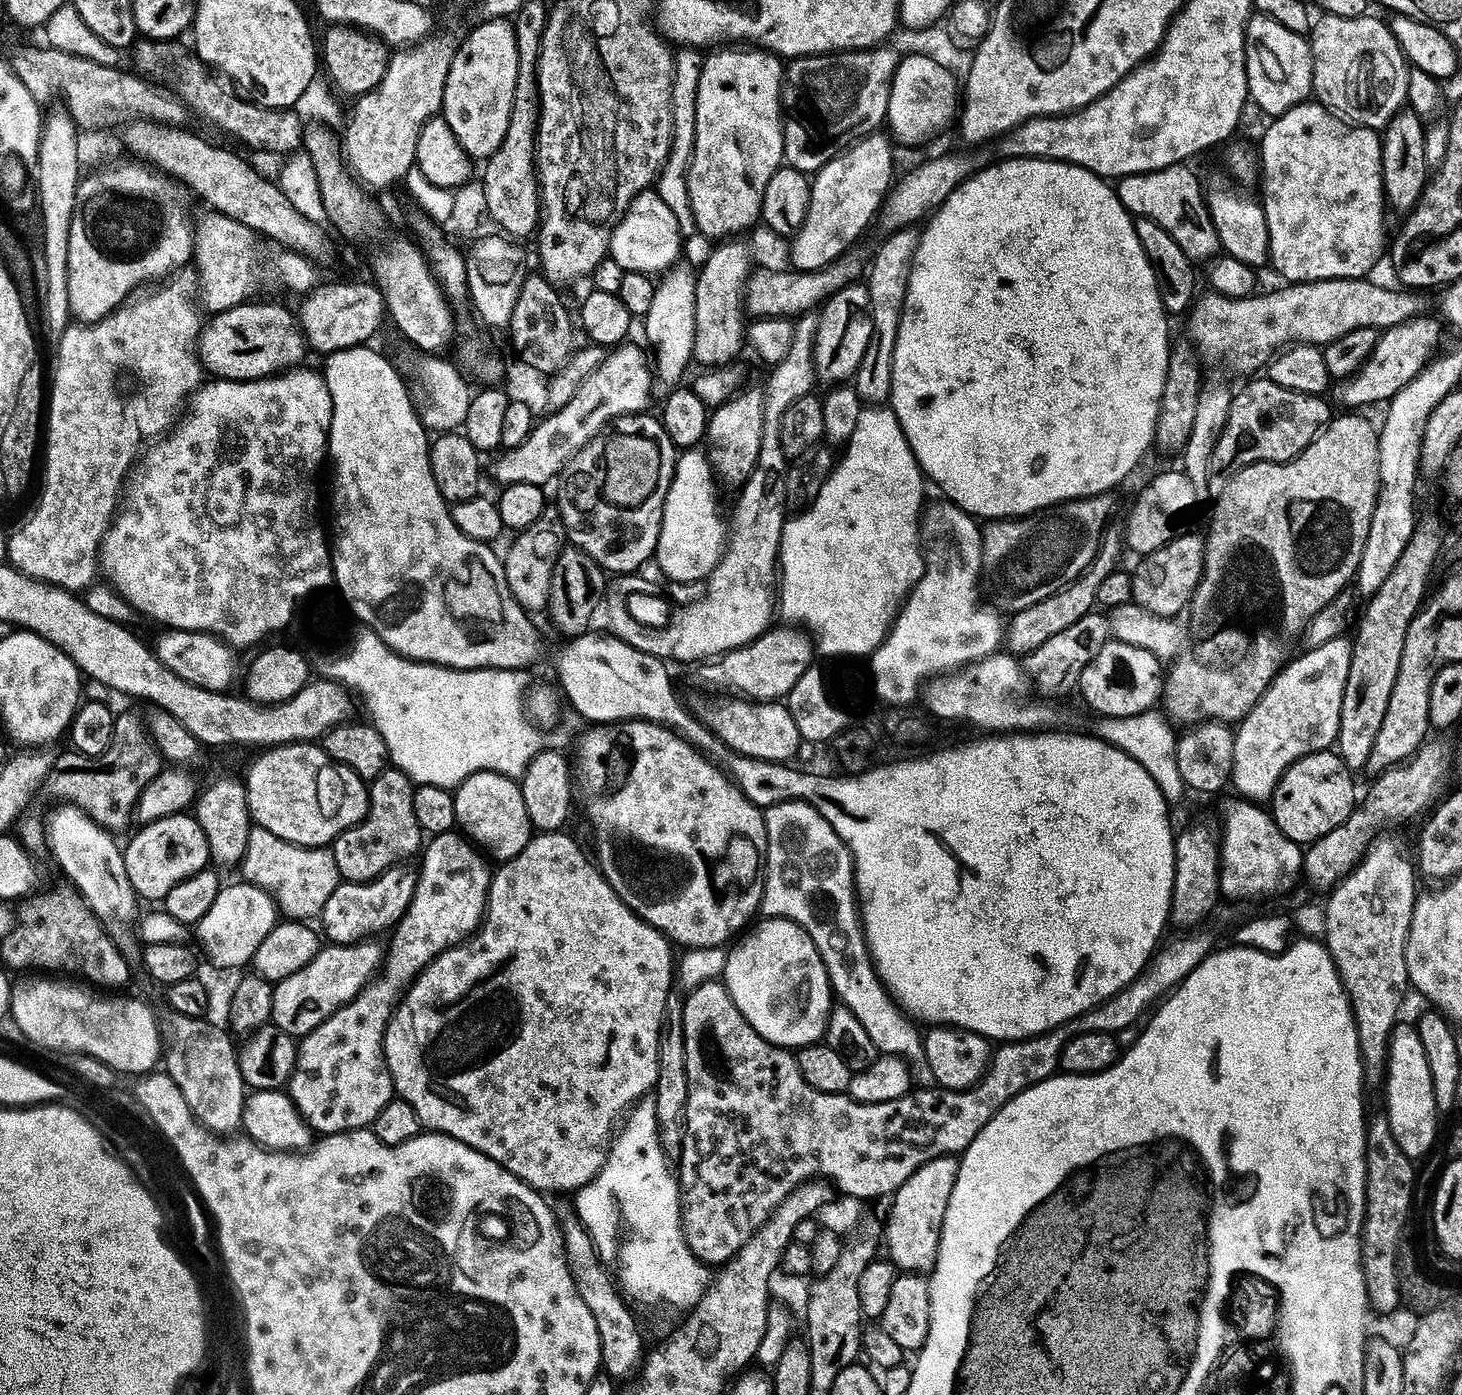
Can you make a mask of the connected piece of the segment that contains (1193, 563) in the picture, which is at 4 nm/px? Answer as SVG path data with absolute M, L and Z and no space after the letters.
M1192 532L1168 543L1160 551L1143 559L1138 570L1133 573L1133 601L1154 615L1164 618L1176 618L1183 609L1191 605L1205 568L1205 539Z

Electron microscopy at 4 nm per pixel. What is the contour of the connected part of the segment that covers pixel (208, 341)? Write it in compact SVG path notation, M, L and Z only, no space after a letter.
M245 302L237 308L213 315L207 321L202 332L202 339L198 345L200 363L203 364L209 377L216 380L233 380L234 382L254 382L255 380L269 380L272 376L281 375L289 370L296 370L310 355L310 347L303 326L297 313L283 308L280 304L256 304Z

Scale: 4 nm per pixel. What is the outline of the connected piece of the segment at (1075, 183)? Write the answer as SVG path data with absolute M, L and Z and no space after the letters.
M1000 160L993 168L981 167L975 176L971 176L966 183L945 204L934 213L927 221L928 229L920 232L920 245L916 251L916 260L912 263L912 277L908 287L908 304L904 308L902 326L898 330L898 346L894 350L894 386L890 407L896 413L898 422L910 442L910 450L914 450L917 462L925 477L932 480L945 492L951 503L959 506L963 512L976 517L980 522L994 520L1021 520L1024 516L1043 514L1049 508L1066 504L1070 500L1085 500L1087 496L1103 496L1111 493L1140 463L1148 451L1153 451L1156 442L1156 427L1160 417L1160 403L1162 402L1162 390L1166 386L1166 374L1168 373L1168 353L1170 351L1170 339L1168 340L1168 323L1170 317L1164 309L1162 294L1160 293L1160 280L1152 269L1150 258L1146 250L1142 250L1142 242L1138 242L1136 233L1136 220L1133 215L1124 208L1117 193L1109 181L1102 176L1096 176L1090 170L1079 168L1073 164L1063 164L1060 160Z

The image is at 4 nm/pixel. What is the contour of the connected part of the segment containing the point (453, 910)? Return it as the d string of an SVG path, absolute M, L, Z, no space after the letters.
M459 831L447 832L441 836L431 837L427 841L420 862L416 877L416 893L406 914L394 929L394 935L391 937L392 948L390 944L390 951L385 955L376 979L360 991L358 998L351 1000L345 1008L339 1008L329 1020L318 1026L318 1030L314 1030L299 1041L296 1070L292 1073L286 1092L317 1135L334 1136L369 1129L382 1110L394 1099L396 1087L384 1057L384 1039L392 1015L396 1013L396 1007L400 1005L405 992L411 988L413 982L443 952L451 952L465 943L469 937L480 931L480 925L484 923L494 872L491 867L488 869L489 861L477 845Z

